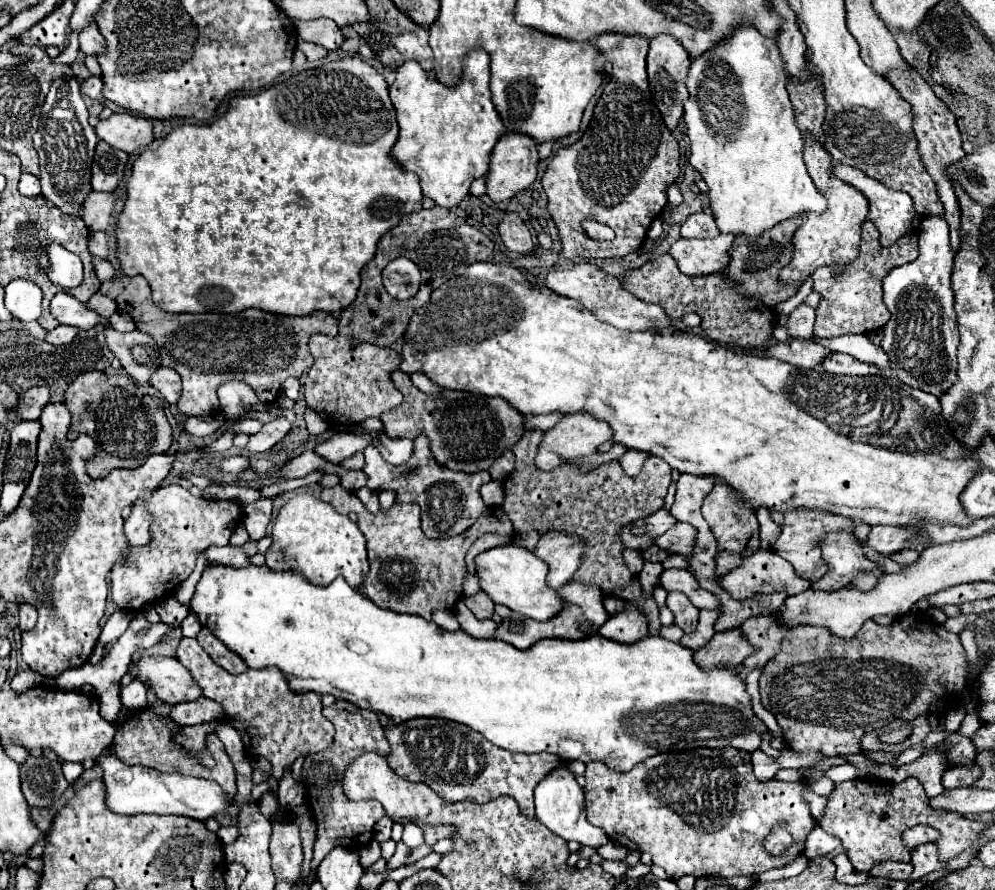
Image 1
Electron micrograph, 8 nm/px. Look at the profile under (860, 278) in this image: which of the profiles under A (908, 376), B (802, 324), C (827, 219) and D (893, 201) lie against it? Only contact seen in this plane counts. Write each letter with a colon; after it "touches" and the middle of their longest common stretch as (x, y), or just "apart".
A: touches (889, 272)
B: touches (813, 323)
C: touches (850, 260)
D: touches (879, 237)

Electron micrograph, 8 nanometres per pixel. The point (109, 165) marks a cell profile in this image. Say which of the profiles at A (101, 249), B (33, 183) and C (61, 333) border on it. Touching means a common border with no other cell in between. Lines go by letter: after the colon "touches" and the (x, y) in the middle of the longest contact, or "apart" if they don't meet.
A: apart
B: apart
C: apart

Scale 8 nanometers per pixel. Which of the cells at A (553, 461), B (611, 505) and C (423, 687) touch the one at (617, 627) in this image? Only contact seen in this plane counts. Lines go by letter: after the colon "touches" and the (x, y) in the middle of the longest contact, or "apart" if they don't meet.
A: apart
B: touches (633, 602)
C: touches (622, 642)

